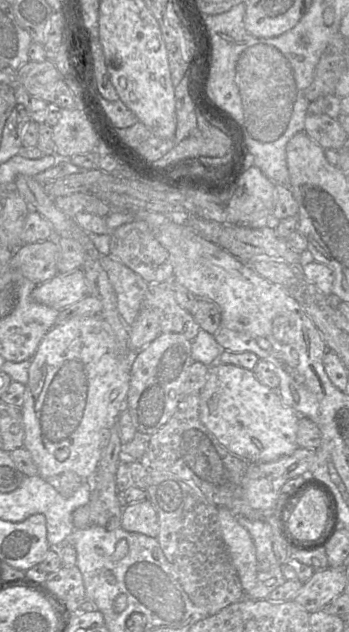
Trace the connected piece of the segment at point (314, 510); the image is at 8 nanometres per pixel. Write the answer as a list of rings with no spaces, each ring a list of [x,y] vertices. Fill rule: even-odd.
[[[311,488],[294,507],[288,528],[298,539],[320,540],[328,533],[330,518],[331,508],[327,496]]]

